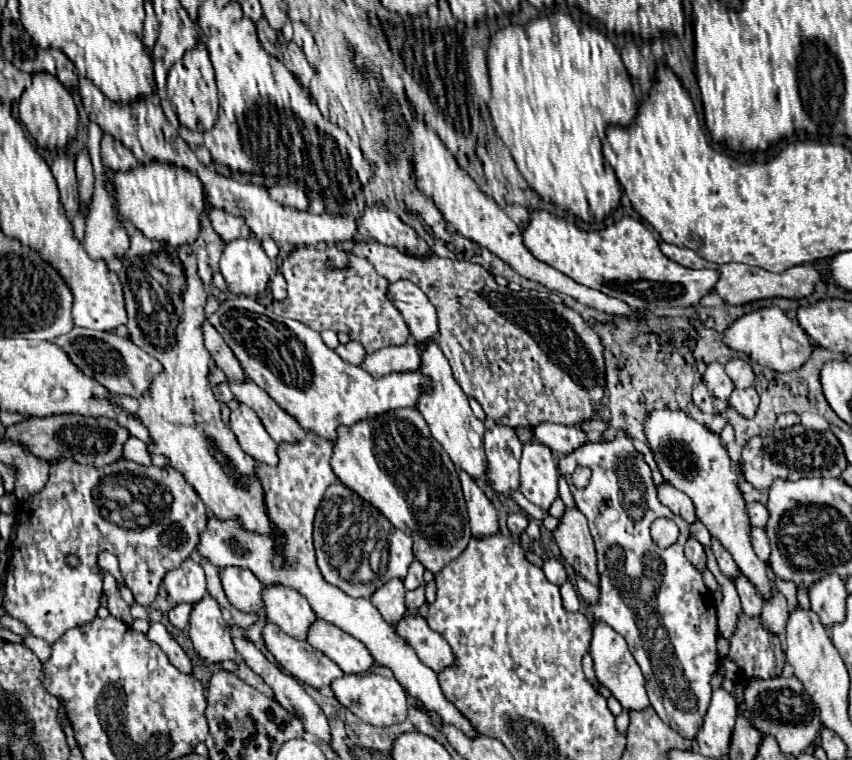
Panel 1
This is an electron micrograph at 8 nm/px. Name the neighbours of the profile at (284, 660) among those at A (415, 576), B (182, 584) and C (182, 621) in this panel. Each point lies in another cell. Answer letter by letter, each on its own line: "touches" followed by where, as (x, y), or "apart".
A: apart
B: apart
C: apart

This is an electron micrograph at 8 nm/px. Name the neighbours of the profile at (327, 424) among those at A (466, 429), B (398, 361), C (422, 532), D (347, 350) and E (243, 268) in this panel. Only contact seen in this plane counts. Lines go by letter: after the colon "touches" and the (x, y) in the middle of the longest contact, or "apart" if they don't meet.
A: touches (423, 388)
B: touches (384, 375)
C: touches (370, 418)
D: touches (343, 359)
E: touches (243, 295)

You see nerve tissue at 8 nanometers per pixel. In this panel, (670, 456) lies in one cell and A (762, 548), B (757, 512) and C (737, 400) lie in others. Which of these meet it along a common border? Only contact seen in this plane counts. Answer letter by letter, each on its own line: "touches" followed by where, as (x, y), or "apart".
A: touches (753, 548)
B: touches (747, 515)
C: apart

